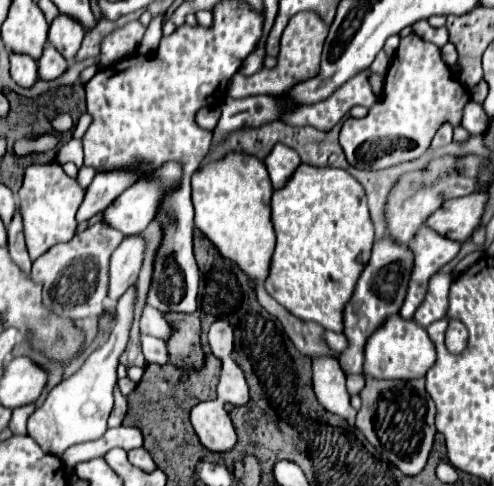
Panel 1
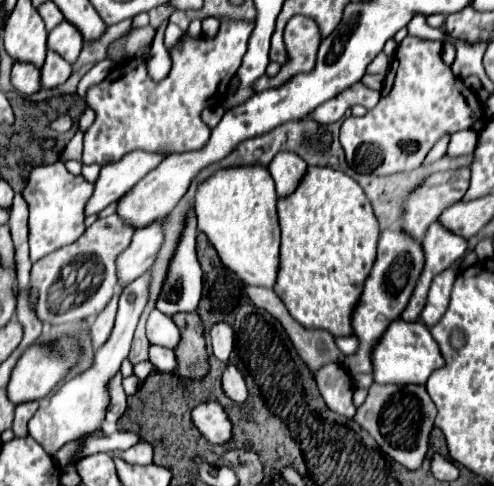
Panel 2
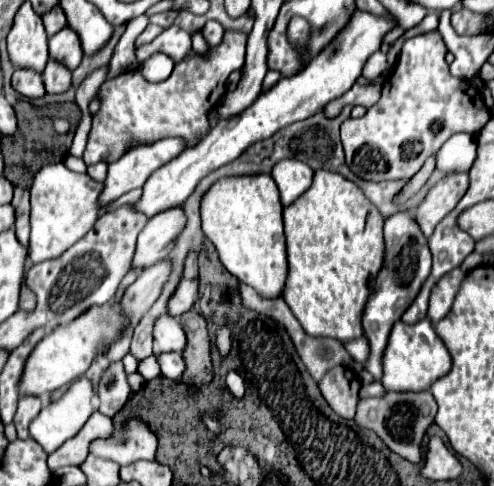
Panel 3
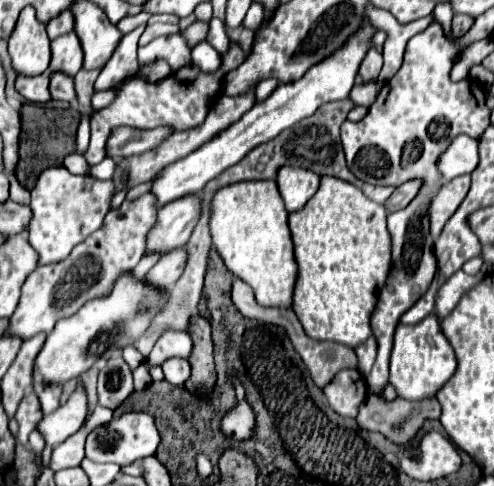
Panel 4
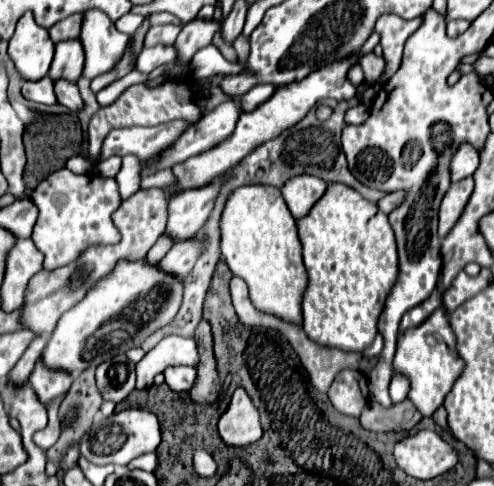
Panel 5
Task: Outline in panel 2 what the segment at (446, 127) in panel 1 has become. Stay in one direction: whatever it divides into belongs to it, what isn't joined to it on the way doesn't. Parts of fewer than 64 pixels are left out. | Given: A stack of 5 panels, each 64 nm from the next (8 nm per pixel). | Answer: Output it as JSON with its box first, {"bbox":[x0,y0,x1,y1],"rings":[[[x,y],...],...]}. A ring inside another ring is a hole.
{"bbox":[424,136,450,162],"rings":[[[444,136],[441,138],[432,148],[432,150],[426,156],[424,162],[435,162],[436,158],[441,158],[446,150],[450,140],[450,136]]]}

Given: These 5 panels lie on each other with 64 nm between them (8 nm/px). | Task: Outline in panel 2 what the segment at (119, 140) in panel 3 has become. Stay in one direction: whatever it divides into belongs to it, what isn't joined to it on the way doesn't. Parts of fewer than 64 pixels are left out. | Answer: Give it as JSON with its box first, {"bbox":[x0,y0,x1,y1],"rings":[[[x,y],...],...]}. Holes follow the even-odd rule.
{"bbox":[84,20,252,164],"rings":[[[222,20],[220,22],[220,32],[214,40],[206,40],[206,38],[198,38],[192,40],[190,36],[184,38],[184,42],[170,50],[172,56],[172,70],[168,74],[166,80],[162,82],[154,82],[150,80],[150,76],[146,74],[146,64],[140,58],[128,60],[124,64],[116,64],[110,70],[110,76],[100,82],[98,86],[90,88],[86,94],[86,102],[90,108],[96,110],[96,120],[94,124],[86,130],[84,134],[84,164],[108,164],[108,162],[116,162],[120,160],[124,154],[132,152],[132,150],[146,150],[146,152],[186,152],[186,150],[198,150],[206,144],[208,136],[210,136],[210,128],[208,124],[202,120],[202,110],[210,106],[223,103],[224,98],[220,97],[219,92],[225,92],[225,100],[229,94],[230,82],[232,76],[238,72],[244,52],[246,52],[246,44],[248,44],[248,36],[252,34],[252,24],[246,22],[230,22],[230,20]]]}

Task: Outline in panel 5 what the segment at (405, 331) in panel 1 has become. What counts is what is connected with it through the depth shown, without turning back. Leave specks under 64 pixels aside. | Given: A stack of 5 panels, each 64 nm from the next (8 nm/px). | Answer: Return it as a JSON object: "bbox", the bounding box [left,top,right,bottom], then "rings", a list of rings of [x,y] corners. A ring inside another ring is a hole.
{"bbox":[392,308,464,416],"rings":[[[438,308],[418,328],[412,328],[412,330],[400,334],[392,366],[396,372],[402,372],[404,376],[410,378],[412,388],[410,388],[408,398],[414,400],[414,404],[422,412],[422,416],[432,416],[444,404],[444,398],[448,396],[454,382],[464,372],[464,360],[460,358],[460,354],[456,352],[456,348],[452,344],[454,338],[456,336],[450,326],[448,312],[444,308]]]}

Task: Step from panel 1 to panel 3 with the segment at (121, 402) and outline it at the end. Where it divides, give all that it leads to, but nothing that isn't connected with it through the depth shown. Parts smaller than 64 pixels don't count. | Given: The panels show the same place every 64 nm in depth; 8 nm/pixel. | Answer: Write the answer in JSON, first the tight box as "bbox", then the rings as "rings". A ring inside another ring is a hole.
{"bbox":[98,362,130,416],"rings":[[[112,362],[98,384],[98,398],[100,398],[100,412],[106,416],[114,416],[130,396],[128,374],[124,372],[122,362]]]}

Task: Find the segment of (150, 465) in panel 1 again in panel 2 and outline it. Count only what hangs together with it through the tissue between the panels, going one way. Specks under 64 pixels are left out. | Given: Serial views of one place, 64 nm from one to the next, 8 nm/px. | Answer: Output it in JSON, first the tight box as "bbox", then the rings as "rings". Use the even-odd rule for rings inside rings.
{"bbox":[110,438,154,464],"rings":[[[140,438],[132,448],[128,450],[114,450],[110,452],[114,458],[120,458],[120,460],[126,460],[128,464],[152,464],[152,454],[154,454],[154,446]]]}

